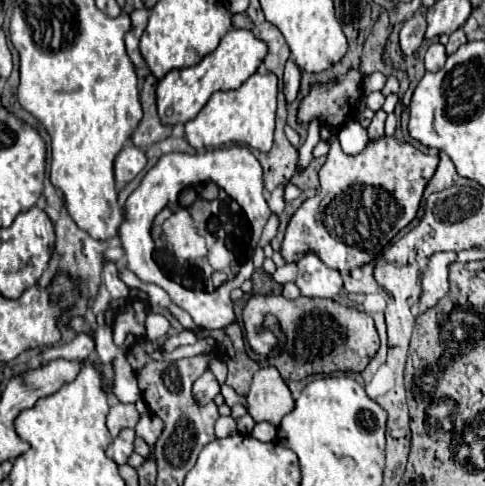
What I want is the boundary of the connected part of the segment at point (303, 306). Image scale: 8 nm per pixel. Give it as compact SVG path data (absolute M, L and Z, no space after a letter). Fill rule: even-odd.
M283 296L265 298L271 314L279 318L281 332L285 334L285 344L279 348L275 358L263 362L265 366L275 366L283 380L303 380L313 374L329 372L363 372L369 360L379 350L379 336L373 326L373 318L355 308L337 304L335 300L305 298L287 300Z

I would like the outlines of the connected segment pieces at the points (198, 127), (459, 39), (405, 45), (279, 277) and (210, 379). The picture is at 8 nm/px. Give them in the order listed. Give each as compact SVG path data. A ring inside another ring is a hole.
M255 72L247 78L237 90L215 92L203 110L185 124L185 138L197 150L223 146L223 144L247 144L261 152L269 152L273 146L273 130L275 130L275 110L277 110L277 76L271 72L259 74Z
M459 28L459 30L455 30L451 36L449 36L449 42L447 42L447 54L453 54L461 44L465 44L467 42L467 38L465 38L465 32L463 32L463 28Z
M415 14L407 22L403 22L403 28L399 32L399 44L405 56L411 56L419 48L419 44L423 42L425 28L427 28L427 22L423 14Z
M285 264L283 268L277 268L277 272L273 274L273 280L279 282L279 284L293 282L295 280L295 272L297 272L297 266L295 264Z
M205 370L201 374L201 378L193 384L193 396L199 404L207 404L211 402L215 396L219 394L219 382L217 378L213 376L211 370Z

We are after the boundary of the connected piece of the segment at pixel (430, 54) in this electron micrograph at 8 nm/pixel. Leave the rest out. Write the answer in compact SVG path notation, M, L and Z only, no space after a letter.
M435 42L435 44L429 46L429 50L427 50L427 54L425 54L425 68L431 70L431 72L437 72L439 68L443 68L445 58L447 58L445 46L439 44L439 42Z

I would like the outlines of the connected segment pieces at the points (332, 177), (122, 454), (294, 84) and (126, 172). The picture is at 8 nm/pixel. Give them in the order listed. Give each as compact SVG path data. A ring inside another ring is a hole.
M391 136L371 140L357 156L345 154L337 138L333 138L327 160L319 170L319 194L307 198L289 220L281 244L283 260L297 262L301 256L313 252L341 274L371 262L415 218L421 194L437 162L437 152L423 154L415 146L397 142Z
M123 430L105 450L105 454L115 462L115 464L125 464L127 458L131 456L133 452L133 438L135 438L135 432L133 430Z
M291 60L285 64L285 78L283 78L283 82L285 82L285 90L283 90L285 100L287 100L287 104L291 104L297 98L299 84L301 84L301 72L295 66L295 62L291 62Z
M127 144L119 156L115 158L115 182L117 188L123 188L127 182L131 182L147 164L147 156L141 148Z

